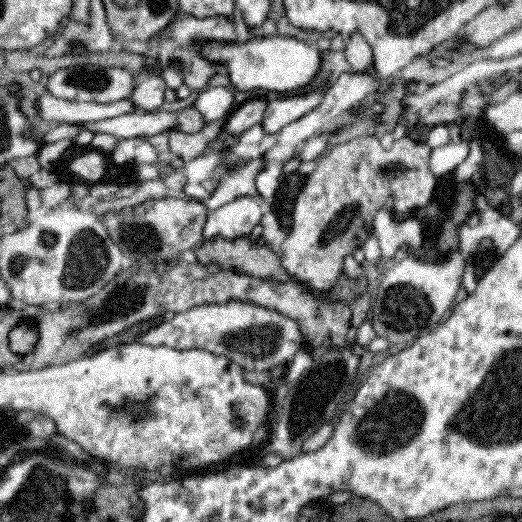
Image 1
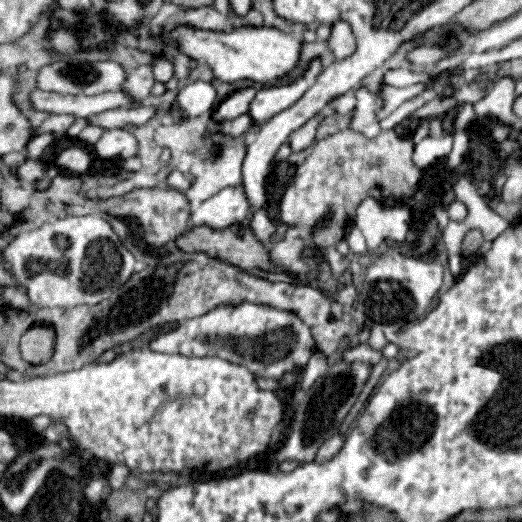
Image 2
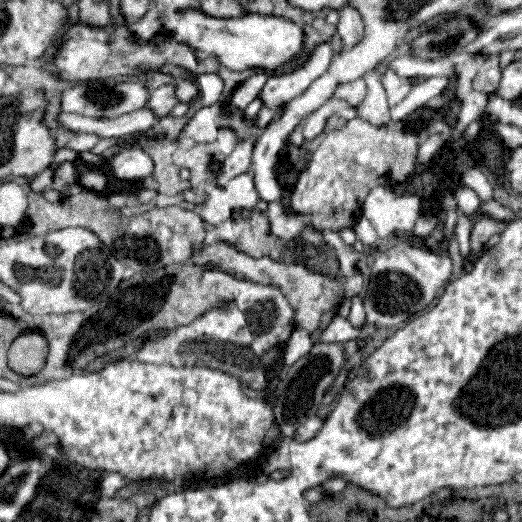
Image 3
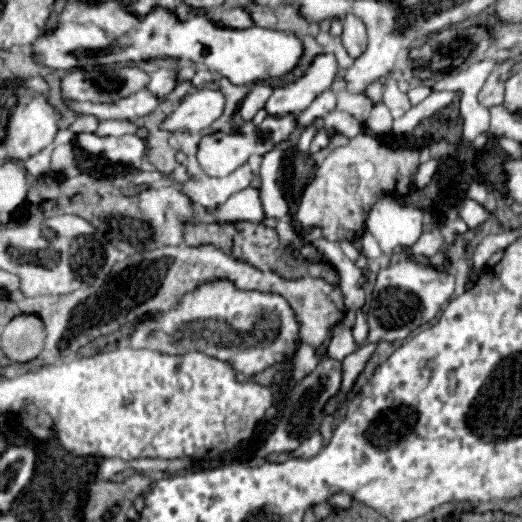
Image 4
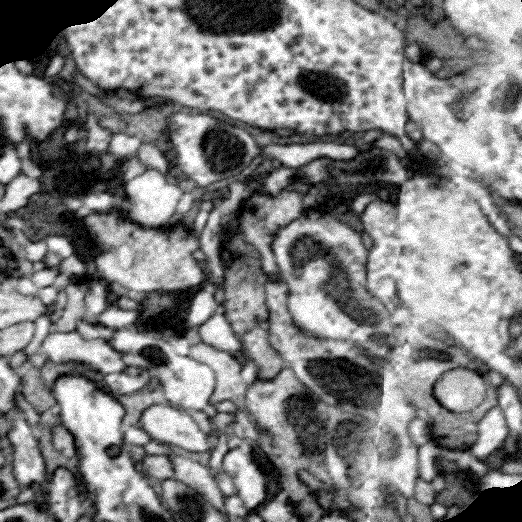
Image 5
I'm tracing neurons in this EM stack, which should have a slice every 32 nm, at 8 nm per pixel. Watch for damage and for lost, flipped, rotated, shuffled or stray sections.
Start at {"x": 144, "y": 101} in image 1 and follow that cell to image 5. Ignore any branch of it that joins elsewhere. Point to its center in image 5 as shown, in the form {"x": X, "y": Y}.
{"x": 160, "y": 467}

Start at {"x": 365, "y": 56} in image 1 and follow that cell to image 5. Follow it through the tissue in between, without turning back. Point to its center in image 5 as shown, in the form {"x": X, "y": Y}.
{"x": 11, "y": 339}

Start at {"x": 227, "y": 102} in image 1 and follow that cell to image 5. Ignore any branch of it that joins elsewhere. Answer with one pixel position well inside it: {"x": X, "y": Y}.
{"x": 172, "y": 426}

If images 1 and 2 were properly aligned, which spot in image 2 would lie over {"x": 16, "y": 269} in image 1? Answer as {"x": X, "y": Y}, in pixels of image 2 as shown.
{"x": 30, "y": 275}

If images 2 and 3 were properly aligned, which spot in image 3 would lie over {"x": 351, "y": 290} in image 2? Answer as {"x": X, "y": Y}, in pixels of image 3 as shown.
{"x": 360, "y": 281}

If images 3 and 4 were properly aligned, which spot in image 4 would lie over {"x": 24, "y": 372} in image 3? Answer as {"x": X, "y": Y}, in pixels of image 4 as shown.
{"x": 19, "y": 357}

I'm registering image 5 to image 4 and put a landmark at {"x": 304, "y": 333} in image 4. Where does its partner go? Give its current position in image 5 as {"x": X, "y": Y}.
{"x": 294, "y": 212}

